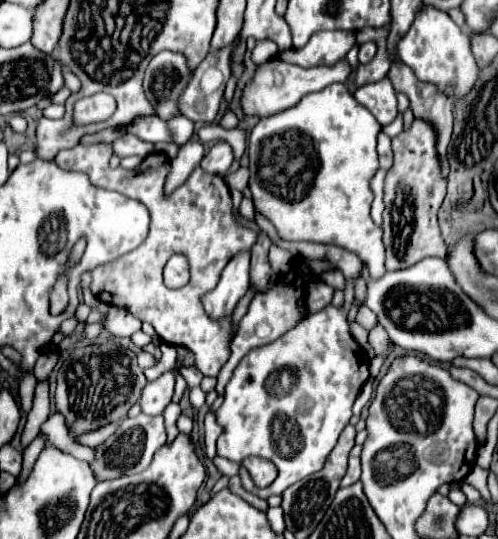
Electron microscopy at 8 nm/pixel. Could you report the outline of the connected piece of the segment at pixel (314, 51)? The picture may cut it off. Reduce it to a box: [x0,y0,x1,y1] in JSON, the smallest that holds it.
[278,31,356,67]

